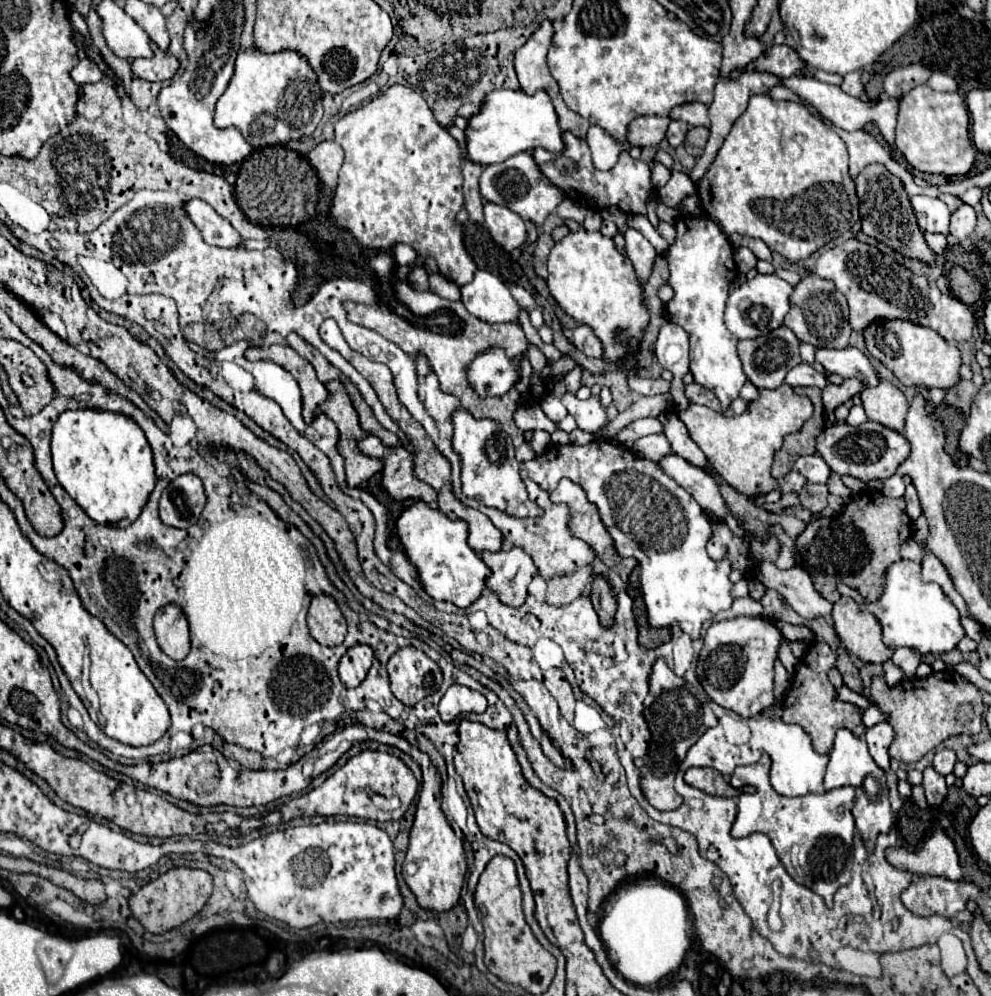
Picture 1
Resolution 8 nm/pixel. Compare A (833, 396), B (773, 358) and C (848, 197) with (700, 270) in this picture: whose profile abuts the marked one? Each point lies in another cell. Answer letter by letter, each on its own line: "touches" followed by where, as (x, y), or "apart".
A: apart
B: touches (741, 361)
C: touches (717, 223)

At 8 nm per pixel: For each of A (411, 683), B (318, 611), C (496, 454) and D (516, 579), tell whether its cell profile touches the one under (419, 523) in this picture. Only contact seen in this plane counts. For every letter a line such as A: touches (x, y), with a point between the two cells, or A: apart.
A: apart
B: apart
C: apart
D: touches (487, 568)

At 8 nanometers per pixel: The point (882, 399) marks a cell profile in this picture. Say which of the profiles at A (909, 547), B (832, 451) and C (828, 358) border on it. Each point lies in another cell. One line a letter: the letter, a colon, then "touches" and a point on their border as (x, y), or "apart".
A: apart
B: touches (885, 425)
C: touches (873, 385)

